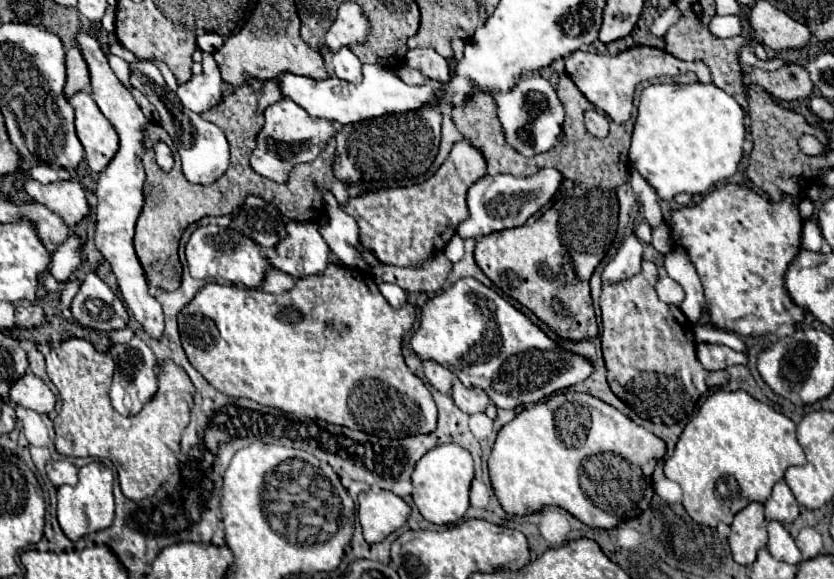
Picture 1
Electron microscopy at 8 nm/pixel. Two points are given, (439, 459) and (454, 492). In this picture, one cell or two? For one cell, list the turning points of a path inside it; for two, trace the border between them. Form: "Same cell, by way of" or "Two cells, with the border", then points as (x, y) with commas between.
Same cell, by way of (447, 476)

